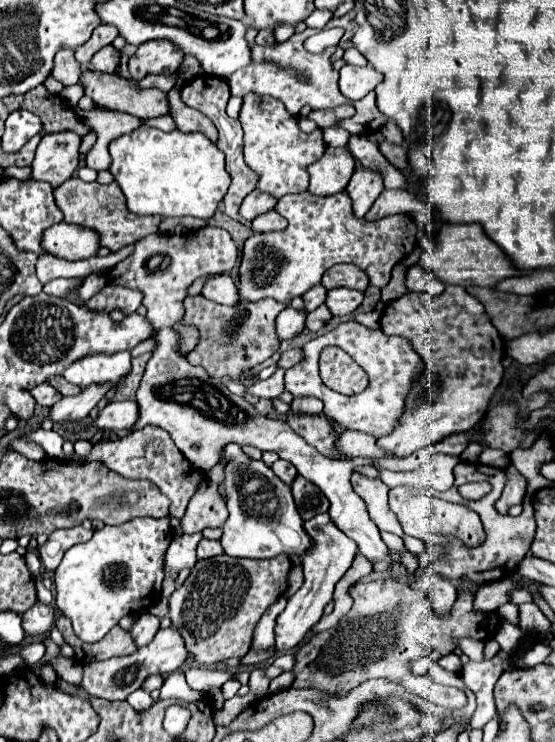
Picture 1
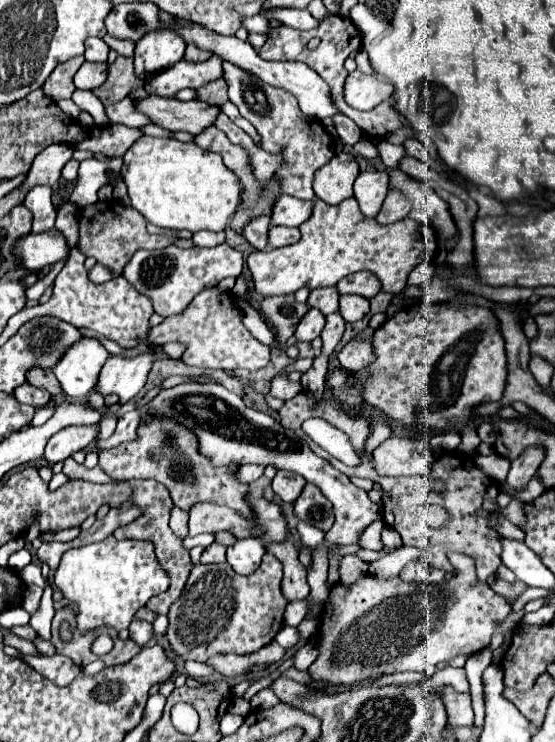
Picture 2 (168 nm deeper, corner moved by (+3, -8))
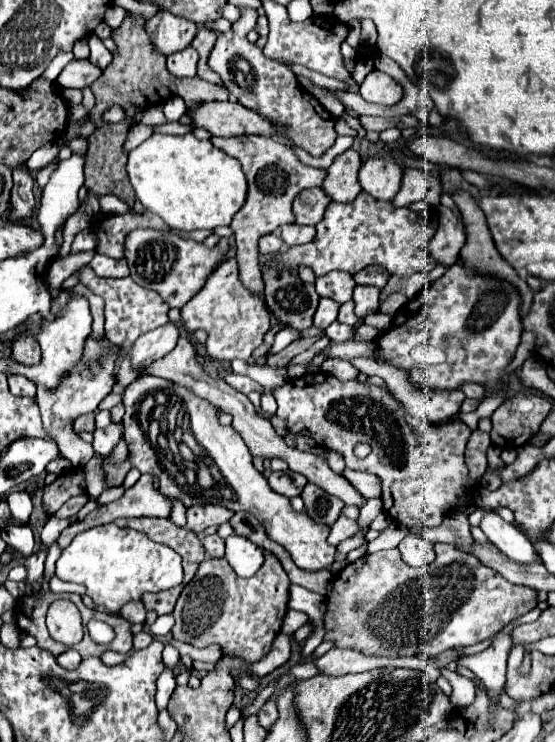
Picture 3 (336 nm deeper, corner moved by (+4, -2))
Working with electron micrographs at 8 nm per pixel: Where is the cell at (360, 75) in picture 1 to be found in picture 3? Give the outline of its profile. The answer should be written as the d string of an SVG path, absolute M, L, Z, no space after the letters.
M372 70L372 72L366 76L364 84L360 86L360 94L362 94L362 98L368 100L368 102L392 106L392 104L400 102L404 90L402 90L402 86L400 86L394 78L390 78L388 74L384 74L384 72L380 72L380 70Z

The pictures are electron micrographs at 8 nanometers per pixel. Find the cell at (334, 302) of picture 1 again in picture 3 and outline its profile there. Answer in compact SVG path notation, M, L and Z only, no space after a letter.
M356 286L354 288L354 302L356 302L356 316L364 318L372 314L380 306L380 290L374 286Z

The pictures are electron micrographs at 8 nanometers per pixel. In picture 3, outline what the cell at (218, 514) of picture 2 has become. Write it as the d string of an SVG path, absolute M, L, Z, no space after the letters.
M200 504L200 506L192 506L186 512L188 518L188 528L196 534L204 532L208 526L214 524L224 524L232 518L232 510L224 508L224 506L214 506L214 504Z

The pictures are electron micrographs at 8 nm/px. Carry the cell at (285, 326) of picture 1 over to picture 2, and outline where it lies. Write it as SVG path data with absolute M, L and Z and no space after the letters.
M311 308L311 310L307 312L307 316L303 316L303 320L297 324L293 336L295 336L295 340L299 340L299 342L311 342L313 338L319 336L323 324L325 324L325 316L323 316L319 310Z

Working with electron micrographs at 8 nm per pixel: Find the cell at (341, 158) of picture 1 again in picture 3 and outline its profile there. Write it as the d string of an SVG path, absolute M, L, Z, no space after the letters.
M346 150L344 154L336 156L332 166L328 168L328 176L322 184L324 192L334 202L352 202L358 192L362 192L362 186L358 182L358 170L360 170L360 156L354 150Z

